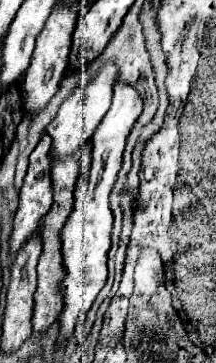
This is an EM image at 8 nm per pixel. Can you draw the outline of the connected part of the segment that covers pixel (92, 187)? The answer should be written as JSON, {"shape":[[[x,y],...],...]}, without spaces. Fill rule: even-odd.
{"shape":[[[115,83],[115,95],[111,109],[101,119],[97,131],[93,133],[93,163],[91,175],[87,185],[87,197],[83,201],[83,215],[79,215],[79,205],[67,219],[61,239],[63,239],[63,265],[67,269],[67,277],[63,279],[63,295],[65,295],[65,309],[59,315],[61,321],[61,345],[73,335],[75,323],[79,315],[83,315],[91,305],[97,293],[101,291],[107,279],[107,253],[111,249],[111,235],[113,235],[113,213],[109,207],[109,195],[115,187],[117,173],[121,169],[123,151],[127,137],[143,111],[143,99],[129,83]]]}

